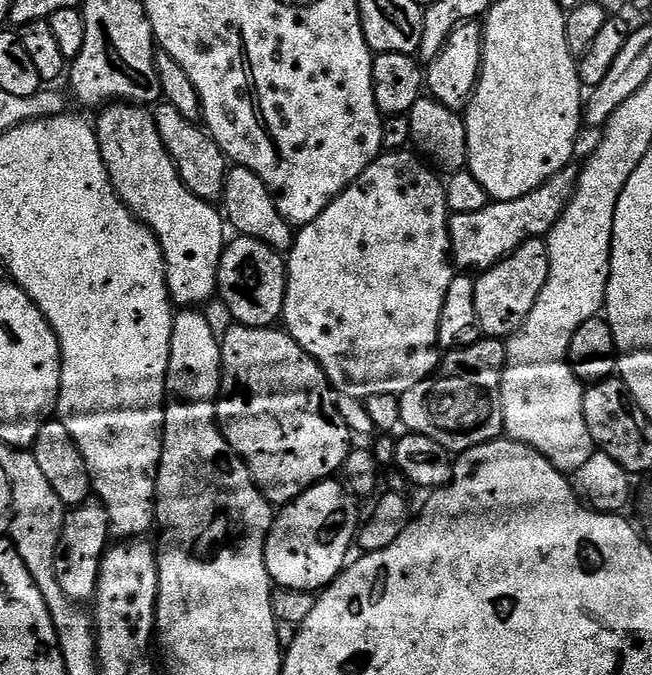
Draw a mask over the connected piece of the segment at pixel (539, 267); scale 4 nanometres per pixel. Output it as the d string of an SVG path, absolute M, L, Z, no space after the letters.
M543 239L527 240L518 250L475 277L474 310L478 310L481 333L488 338L507 338L526 322L548 277L548 245Z

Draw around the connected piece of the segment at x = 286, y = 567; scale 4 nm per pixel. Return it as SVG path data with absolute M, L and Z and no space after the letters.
M329 478L320 484L310 486L301 496L283 505L275 513L272 528L264 539L264 561L277 589L316 594L336 581L337 576L349 563L348 547L353 547L358 531L358 519L356 520L355 514L352 513L351 502L353 503L347 487L339 479Z

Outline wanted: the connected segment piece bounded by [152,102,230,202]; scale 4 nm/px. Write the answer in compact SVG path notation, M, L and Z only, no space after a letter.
M167 102L157 103L152 117L154 126L158 126L158 138L162 138L162 146L166 146L170 158L175 160L176 169L185 186L198 198L209 202L219 201L224 194L230 161L218 142L214 142L214 138L197 121L182 118L182 114L178 114L178 110Z

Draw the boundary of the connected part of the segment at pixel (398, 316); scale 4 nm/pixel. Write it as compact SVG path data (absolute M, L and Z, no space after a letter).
M401 150L384 152L377 156L375 162L341 196L336 197L325 212L318 214L314 222L303 225L295 233L286 256L288 285L284 299L283 327L289 336L296 339L298 346L302 346L304 352L309 352L318 361L329 385L335 391L337 388L344 396L353 396L357 402L363 402L374 394L403 396L405 392L418 386L418 382L432 375L440 367L442 359L442 352L438 347L438 322L442 318L442 302L446 302L446 290L450 290L454 275L454 265L450 259L452 243L448 233L450 213L442 180L435 176L437 173L419 155L411 156L410 153L412 152Z

